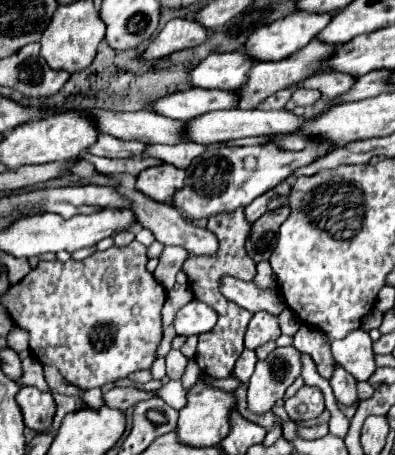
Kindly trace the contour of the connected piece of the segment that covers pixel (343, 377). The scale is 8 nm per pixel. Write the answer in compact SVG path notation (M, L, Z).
M336 364L336 370L334 370L334 376L330 380L330 386L334 388L334 396L340 404L344 406L354 406L358 404L358 394L356 394L356 380L340 366Z

